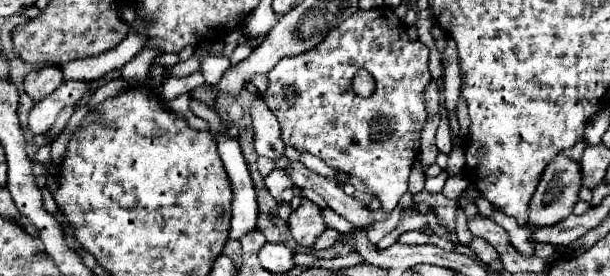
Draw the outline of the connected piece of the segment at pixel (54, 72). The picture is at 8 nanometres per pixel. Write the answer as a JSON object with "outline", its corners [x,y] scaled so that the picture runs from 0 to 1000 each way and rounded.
{"outline":[[[93,236],[70,243],[64,257],[51,257],[38,293],[38,330],[54,359],[67,359],[74,344],[84,344],[103,293],[103,257]]]}

